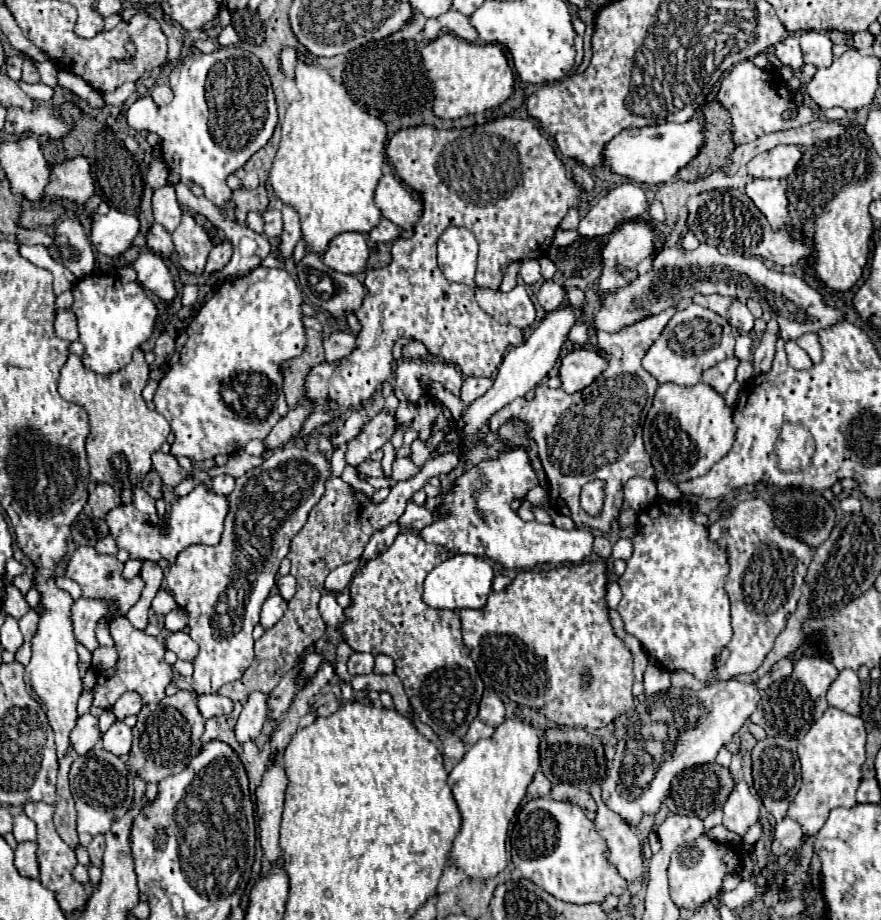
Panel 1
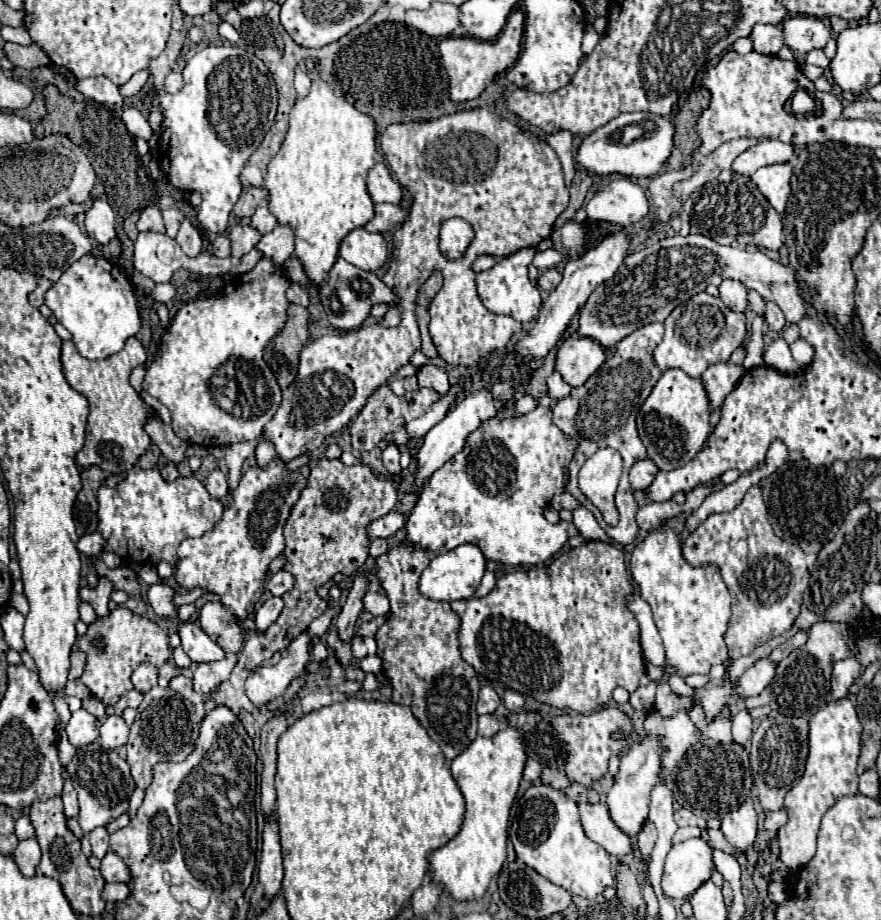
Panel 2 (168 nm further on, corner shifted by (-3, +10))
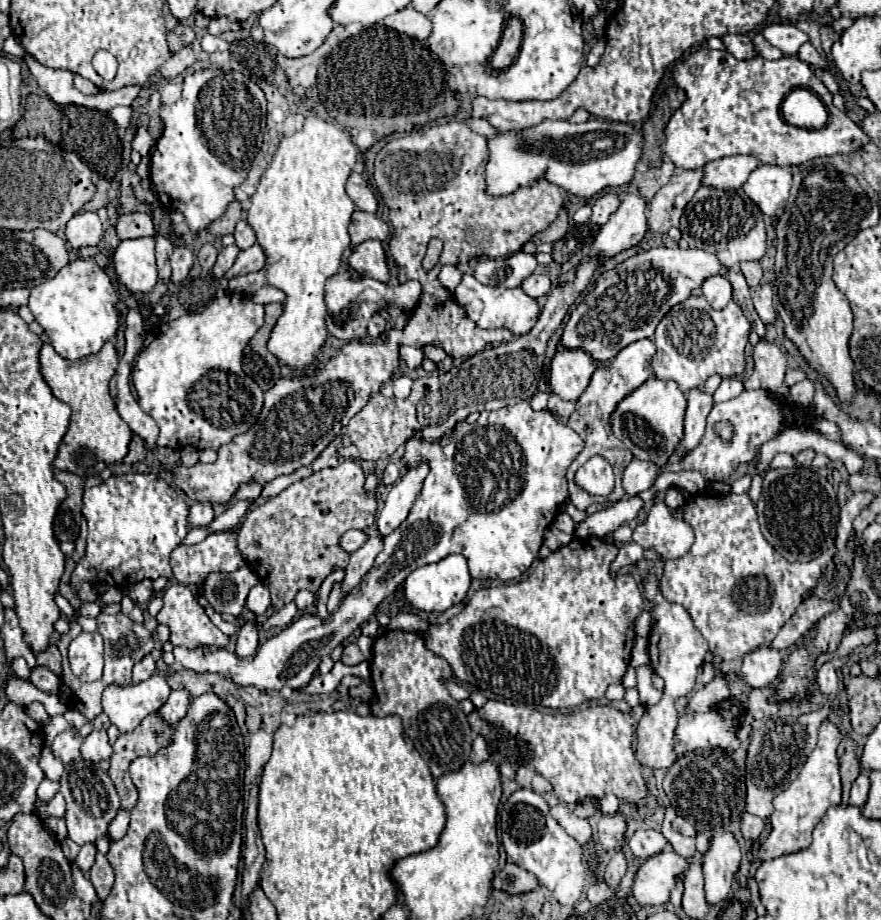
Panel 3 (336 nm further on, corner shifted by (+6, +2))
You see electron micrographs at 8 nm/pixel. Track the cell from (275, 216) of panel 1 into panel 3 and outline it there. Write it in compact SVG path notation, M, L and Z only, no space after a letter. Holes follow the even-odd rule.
M242 219L236 229L234 229L234 237L236 237L236 245L240 249L248 249L256 243L256 235L254 235L254 229L248 225L246 219Z

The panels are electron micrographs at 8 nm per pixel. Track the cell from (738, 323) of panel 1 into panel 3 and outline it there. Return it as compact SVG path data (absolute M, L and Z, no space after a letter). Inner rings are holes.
M722 275L706 279L702 283L702 291L704 291L704 297L708 299L710 307L714 307L714 309L722 309L732 301L730 281L726 277L722 277Z

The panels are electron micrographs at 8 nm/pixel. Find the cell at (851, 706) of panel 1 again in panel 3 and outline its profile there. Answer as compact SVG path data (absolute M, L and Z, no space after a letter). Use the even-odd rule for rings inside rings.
M830 661L820 667L816 683L818 683L818 689L822 695L834 695L838 691L838 675L836 675L836 669Z

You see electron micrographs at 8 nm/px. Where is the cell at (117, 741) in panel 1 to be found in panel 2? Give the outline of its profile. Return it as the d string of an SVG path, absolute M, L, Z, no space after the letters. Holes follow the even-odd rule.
M111 715L101 725L99 741L105 749L115 749L115 747L121 747L127 743L127 735L129 735L129 727L125 725L125 721L117 715Z

